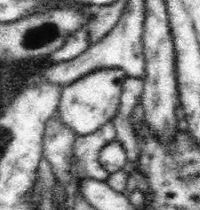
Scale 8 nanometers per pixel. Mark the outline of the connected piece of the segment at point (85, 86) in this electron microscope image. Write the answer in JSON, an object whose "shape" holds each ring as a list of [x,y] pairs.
{"shape":[[[99,68],[83,74],[75,82],[62,88],[60,103],[56,112],[63,125],[67,125],[75,136],[94,134],[117,113],[122,93],[122,84],[128,74],[120,68]]]}

